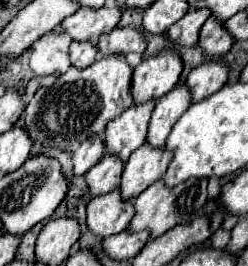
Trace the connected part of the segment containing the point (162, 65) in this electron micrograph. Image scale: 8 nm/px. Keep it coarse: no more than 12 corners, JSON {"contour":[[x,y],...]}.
{"contour":[[175,47],[145,57],[133,71],[133,99],[169,93],[183,71]]}

